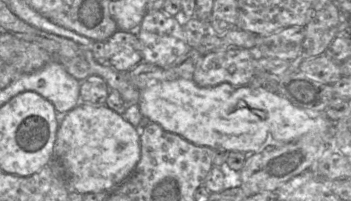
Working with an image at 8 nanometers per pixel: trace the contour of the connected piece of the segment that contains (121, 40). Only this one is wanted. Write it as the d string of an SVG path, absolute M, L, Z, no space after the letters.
M118 30L107 41L108 64L119 72L128 72L143 61L139 37L130 31Z

